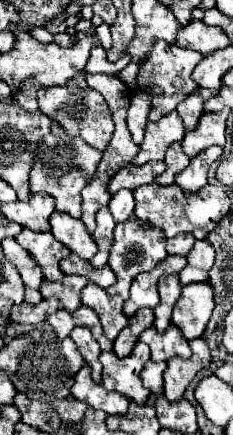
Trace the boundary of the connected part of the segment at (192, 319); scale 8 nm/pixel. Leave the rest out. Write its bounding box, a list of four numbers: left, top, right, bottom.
[171,282,215,340]

